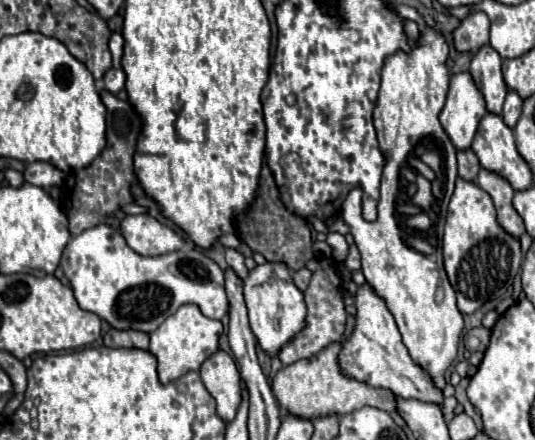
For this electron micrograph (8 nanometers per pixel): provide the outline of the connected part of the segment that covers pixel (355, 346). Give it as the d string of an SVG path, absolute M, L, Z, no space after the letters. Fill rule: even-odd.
M370 285L360 287L354 301L358 307L356 329L344 341L344 347L340 351L342 371L348 377L364 381L372 387L392 389L398 397L418 399L418 401L434 401L434 405L442 407L442 403L444 403L442 391L434 385L434 379L426 373L426 369L422 369L418 363L412 361L408 349L402 343L402 337L394 323L394 317L390 315L384 301L372 291Z

